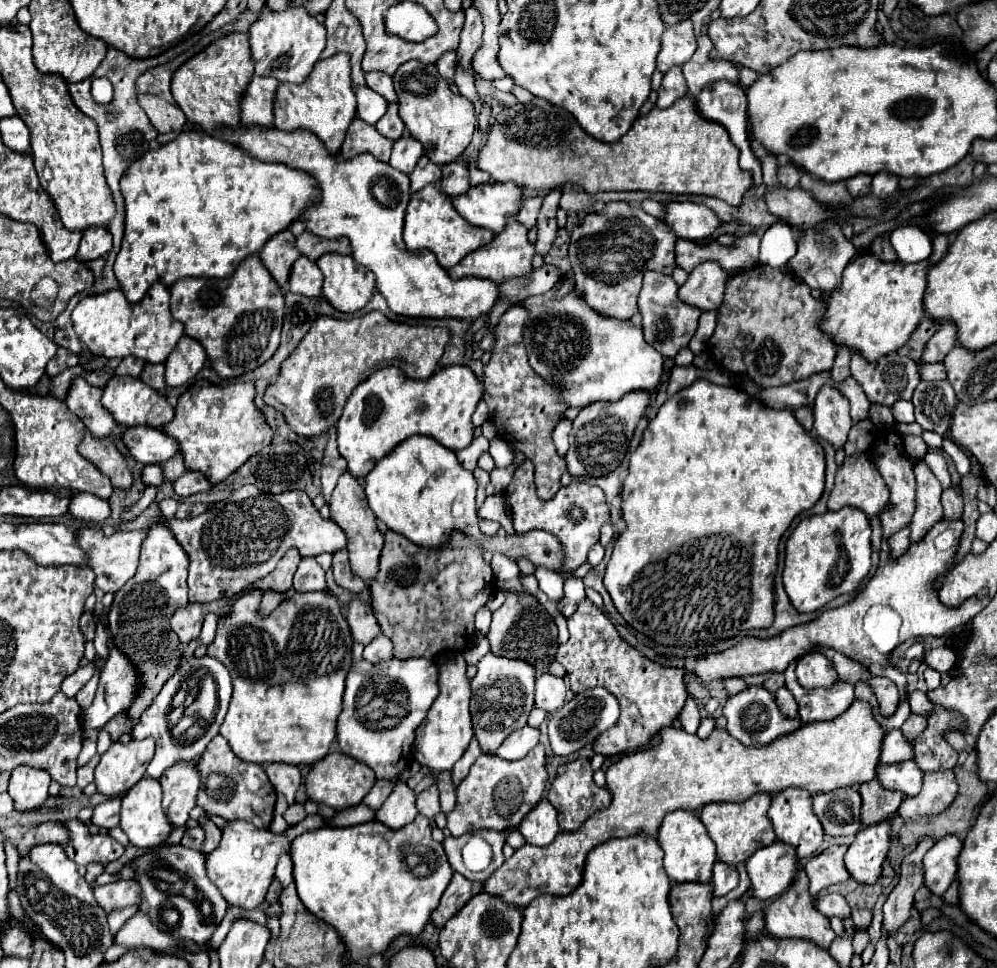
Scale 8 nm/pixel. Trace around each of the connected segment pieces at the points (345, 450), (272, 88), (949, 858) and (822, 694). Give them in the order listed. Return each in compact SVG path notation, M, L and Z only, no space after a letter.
M466 365L440 369L426 381L408 379L394 367L380 369L374 377L362 381L362 385L354 389L336 423L338 451L348 463L348 473L356 479L364 479L382 457L414 433L430 435L450 451L468 447L474 435L470 417L482 395L482 383L478 383L476 375Z
M260 75L252 77L252 83L248 91L244 93L246 97L242 97L242 125L244 127L252 127L252 125L272 127L274 125L272 107L274 107L278 85L280 81L274 81L274 77L260 77Z
M946 835L924 855L924 887L936 895L942 895L956 879L956 863L962 841L956 835Z
M786 671L786 687L792 691L798 713L804 723L830 721L842 715L854 701L854 687L846 681L838 681L832 689L804 689L798 685L794 671Z

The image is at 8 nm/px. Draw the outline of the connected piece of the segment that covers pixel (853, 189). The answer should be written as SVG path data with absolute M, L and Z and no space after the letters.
M856 175L856 177L852 177L852 179L846 181L848 193L850 193L852 197L870 195L870 185L872 185L872 177L870 177L870 175Z

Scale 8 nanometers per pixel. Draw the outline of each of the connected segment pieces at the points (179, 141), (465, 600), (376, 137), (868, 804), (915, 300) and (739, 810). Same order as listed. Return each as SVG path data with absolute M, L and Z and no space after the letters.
M184 131L170 143L150 149L128 167L120 187L126 203L126 231L114 275L130 303L142 301L156 281L170 287L182 277L230 277L240 261L260 253L270 237L288 229L308 205L320 201L320 187L312 175L280 163L260 161L206 131Z
M386 531L380 555L378 577L370 583L370 605L378 625L394 643L394 657L428 657L436 659L442 651L464 651L476 639L474 615L494 595L496 581L492 567L482 559L480 549L426 549L412 545L406 537Z
M358 117L352 121L348 133L346 133L346 139L342 143L342 149L340 149L340 155L344 159L352 159L356 155L362 155L362 153L370 153L372 157L376 157L378 161L384 161L388 163L390 159L390 151L392 151L392 141L382 137L374 125L366 125L362 121L358 121Z
M874 779L868 783L860 785L860 795L862 795L862 825L876 825L886 821L888 817L892 817L896 813L896 809L900 807L904 795L898 791L886 791L882 789L882 785Z
M860 255L844 269L838 289L830 293L826 313L820 323L822 333L830 335L836 345L858 351L866 361L876 363L880 357L902 347L910 333L924 317L922 297L926 289L928 261L922 263L882 263L872 255Z
M756 793L742 803L708 803L700 809L700 819L706 825L712 841L716 843L718 861L728 865L738 865L742 861L748 861L748 857L758 847L766 847L776 841L770 819L766 817L768 807L770 807L770 795Z

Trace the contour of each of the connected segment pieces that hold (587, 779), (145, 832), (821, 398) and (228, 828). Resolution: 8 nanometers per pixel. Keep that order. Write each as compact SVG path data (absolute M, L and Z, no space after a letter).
M576 759L572 763L558 767L558 775L552 781L550 791L548 791L548 801L556 807L558 823L564 831L576 831L592 813L610 805L610 801L612 801L610 791L604 787L598 787L594 783L592 775L594 775L594 771L592 771L588 759Z
M142 777L122 797L120 827L136 847L154 847L170 835L170 825L162 811L162 789L156 779Z
M822 385L814 405L814 429L834 449L844 447L852 427L848 399L832 385Z
M308 815L298 825L290 827L284 835L274 835L268 829L256 829L248 821L228 821L222 827L222 845L206 857L208 859L208 877L220 889L220 893L224 895L228 905L256 909L260 903L264 903L268 887L274 879L276 863L278 863L280 855L288 853L292 839L306 831L324 827L324 825L326 823L320 815Z

